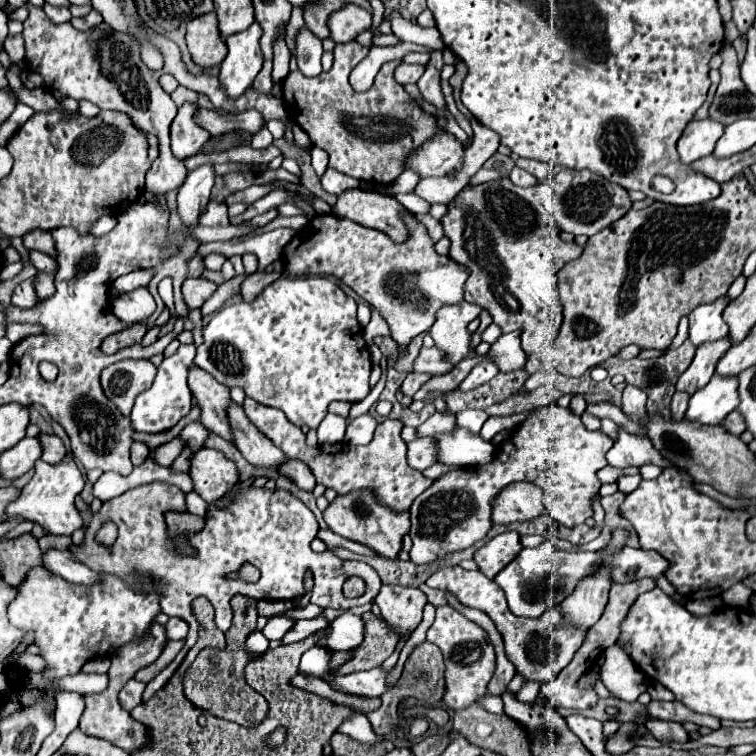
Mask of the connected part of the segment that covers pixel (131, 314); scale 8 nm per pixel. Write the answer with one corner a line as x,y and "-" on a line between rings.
135,288
131,292
119,294
111,302
111,308
119,320
131,324
131,322
147,320
155,310
155,300
147,288

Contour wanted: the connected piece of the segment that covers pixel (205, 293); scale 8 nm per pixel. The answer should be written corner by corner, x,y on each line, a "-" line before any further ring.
187,278
183,282
183,298
187,302
187,306
193,308
201,308
203,302
217,290
215,282
209,282
205,278

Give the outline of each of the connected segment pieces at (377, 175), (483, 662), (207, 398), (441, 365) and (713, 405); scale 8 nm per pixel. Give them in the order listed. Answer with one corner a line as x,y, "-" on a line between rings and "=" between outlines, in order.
353,40
337,44
333,54
335,62
329,72
307,78
295,70
285,76
281,90
289,118
309,134
313,146
329,154
329,168
371,184
387,184
403,172
401,156
433,136
433,116
423,112
403,86
395,82
393,70
399,60
383,64
373,86
359,94
349,86
349,74
367,56
367,48
=
445,604
437,608
437,616
427,632
427,640
437,644
445,658
445,706
453,710
467,708
481,692
487,690
487,684
495,672
495,648
487,632
=
189,366
187,384
191,388
195,402
201,408
201,424
213,430
215,434
219,434
221,438
233,440
227,418
225,418
227,406
231,402
229,388
213,380
213,376
209,376
209,372
205,372
199,366
=
421,348
419,356
413,362
413,372
429,372
433,376
441,376
449,372
449,364
445,364
445,358
441,356
441,350
433,348
=
713,376
711,382
697,390
685,412
685,420
699,424
721,424
737,408
737,378

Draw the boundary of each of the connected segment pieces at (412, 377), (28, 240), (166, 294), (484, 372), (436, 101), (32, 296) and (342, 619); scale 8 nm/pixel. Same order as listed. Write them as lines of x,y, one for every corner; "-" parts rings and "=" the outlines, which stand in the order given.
407,374
407,378
405,378
403,384
401,384
403,394
413,396
413,394
415,394
415,392
417,392
429,378
431,378
429,374
=
35,228
35,230
27,232
27,234
23,236
23,244
25,244
29,250
39,250
39,252
47,252
47,254
55,256
55,252
53,252
53,238
51,238
51,232
49,232
49,230
=
163,278
161,280
161,294
159,296
163,298
163,302
169,308
173,308
173,286
171,286
171,278
=
485,360
485,362
477,364
477,366
471,370
471,374
459,384
457,392
469,392
469,390
475,390
475,388
479,388
481,384
489,382
497,372
499,372
497,366
495,366
493,362
489,362
489,360
=
427,66
427,72
421,76
417,86
419,86
419,92
425,98
425,102
433,104
437,110
447,110
445,98
441,92
441,74
437,68
=
29,278
25,282
21,282
15,292
13,292
13,304
29,308
33,306
33,300
37,302
37,294
35,294
35,278
=
349,612
341,614
331,622
331,628
323,640
317,642
317,646
323,646
331,652
335,650
351,650
361,642
363,636
363,622
361,616
353,616

